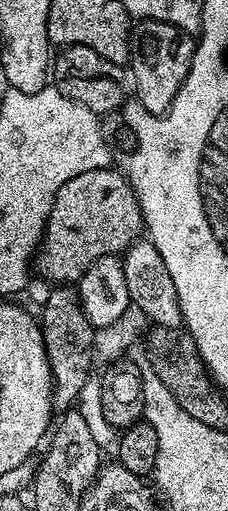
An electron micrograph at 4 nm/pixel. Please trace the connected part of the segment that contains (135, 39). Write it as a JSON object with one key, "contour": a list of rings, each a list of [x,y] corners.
{"contour":[[[142,19],[133,26],[130,32],[130,75],[136,78],[135,98],[150,114],[164,115],[170,109],[184,78],[190,73],[195,52],[196,39],[166,21]]]}

